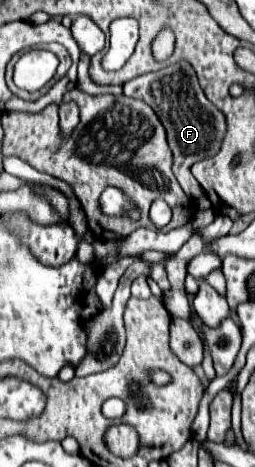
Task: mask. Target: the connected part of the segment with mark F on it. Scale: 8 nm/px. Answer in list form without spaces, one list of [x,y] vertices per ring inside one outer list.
[[[179,61],[175,65],[169,65],[167,69],[127,81],[127,85],[123,85],[123,93],[127,97],[141,99],[153,107],[153,111],[159,115],[161,123],[167,129],[169,147],[175,157],[173,173],[177,181],[191,199],[196,200],[204,196],[205,191],[191,173],[191,165],[219,153],[221,141],[227,133],[227,125],[225,125],[225,115],[205,97],[203,89],[199,87],[199,81],[191,63]]]

